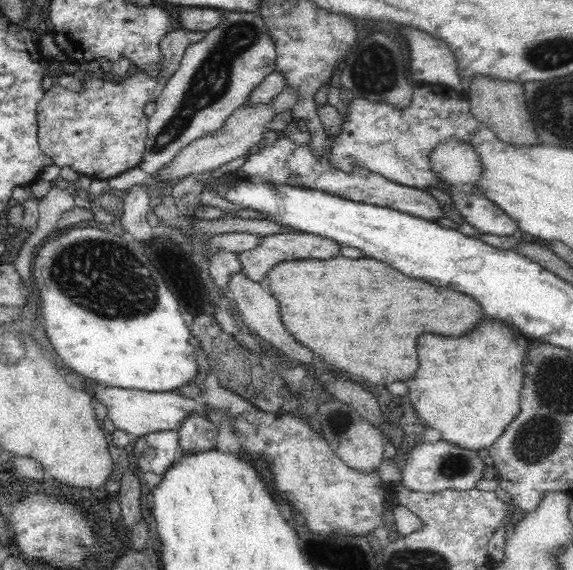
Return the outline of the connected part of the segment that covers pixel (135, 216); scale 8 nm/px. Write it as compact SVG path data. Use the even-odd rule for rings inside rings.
M136 183L126 190L120 222L137 242L148 242L153 236L153 228L146 221L146 214L154 195L152 189L147 190L147 185L143 183Z

